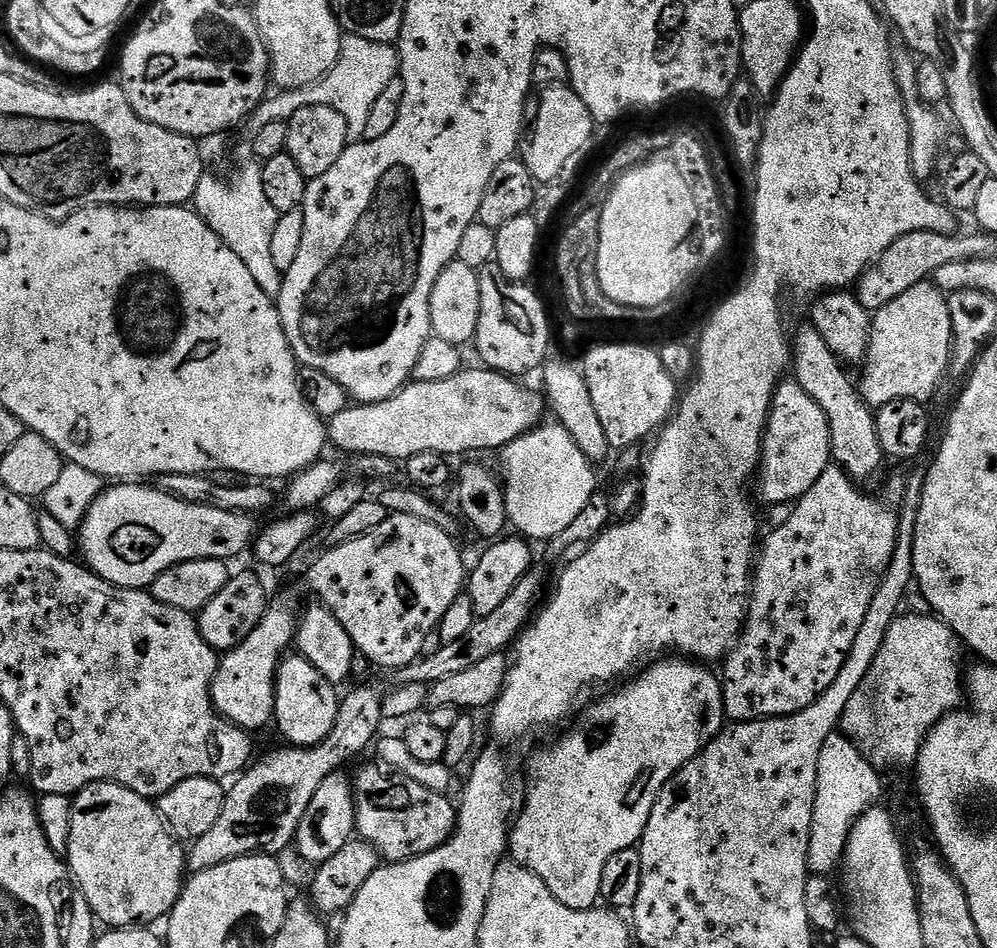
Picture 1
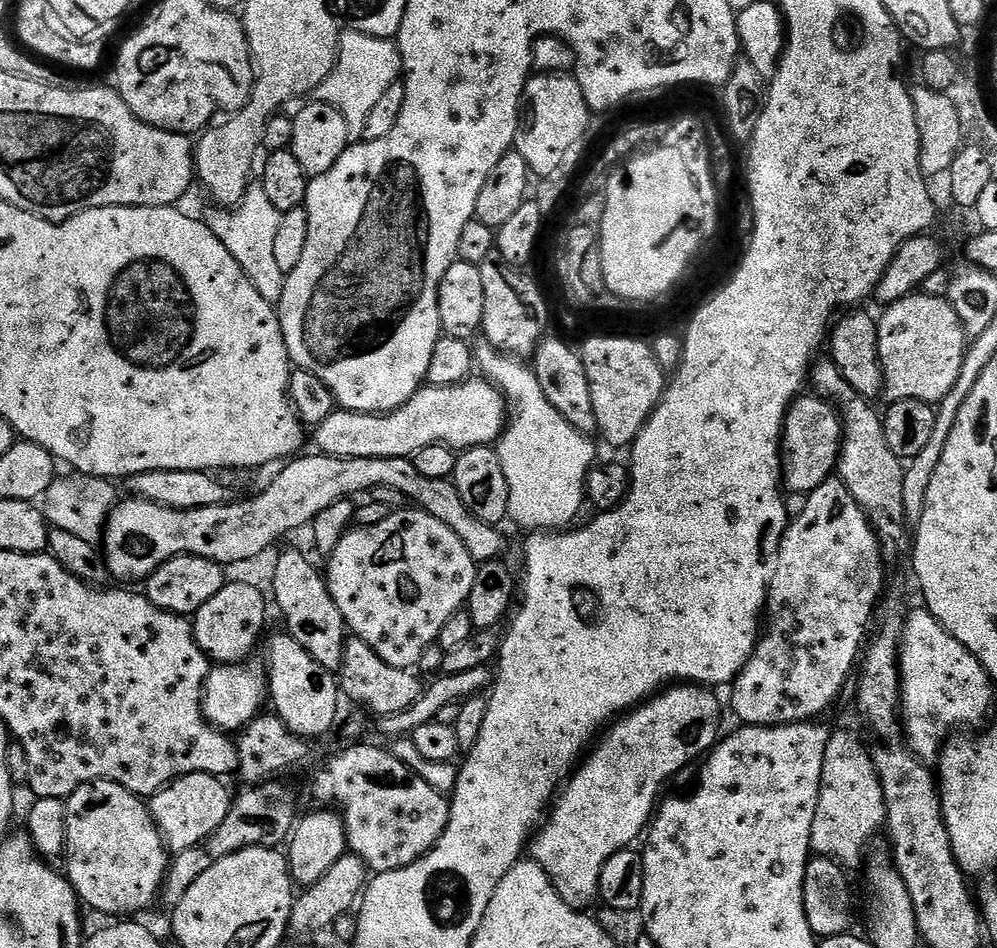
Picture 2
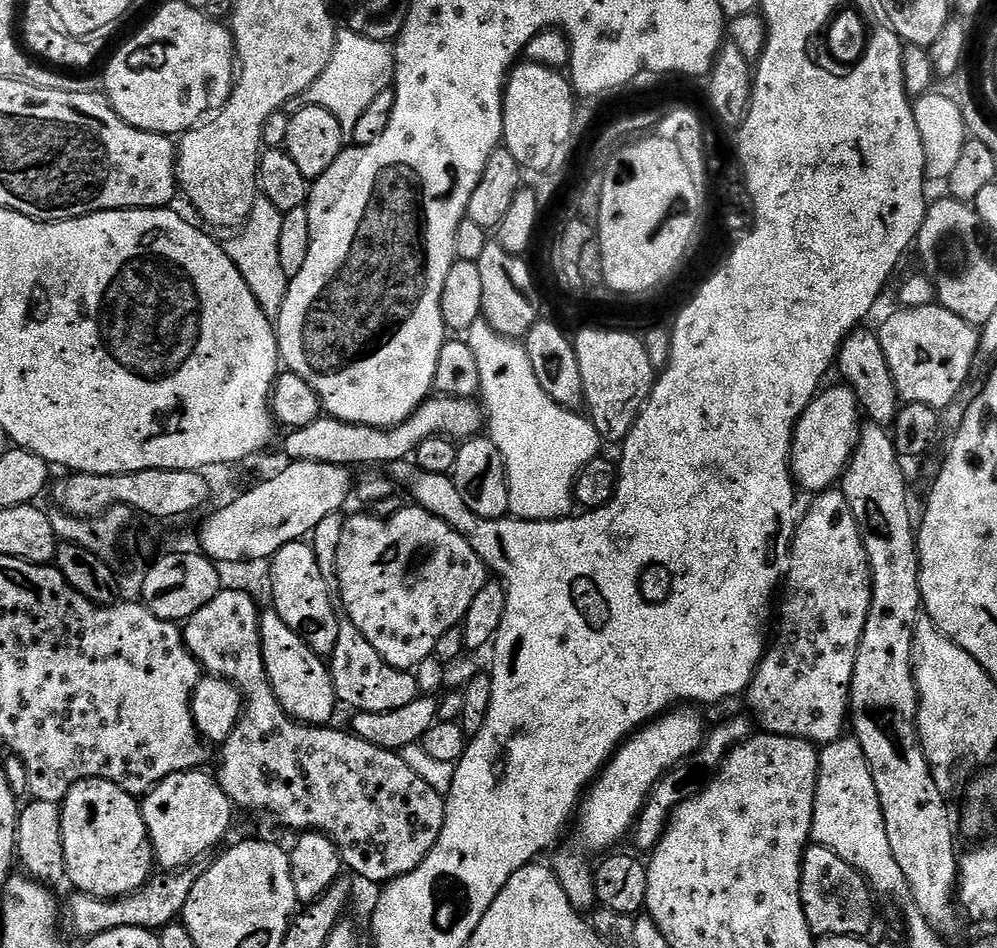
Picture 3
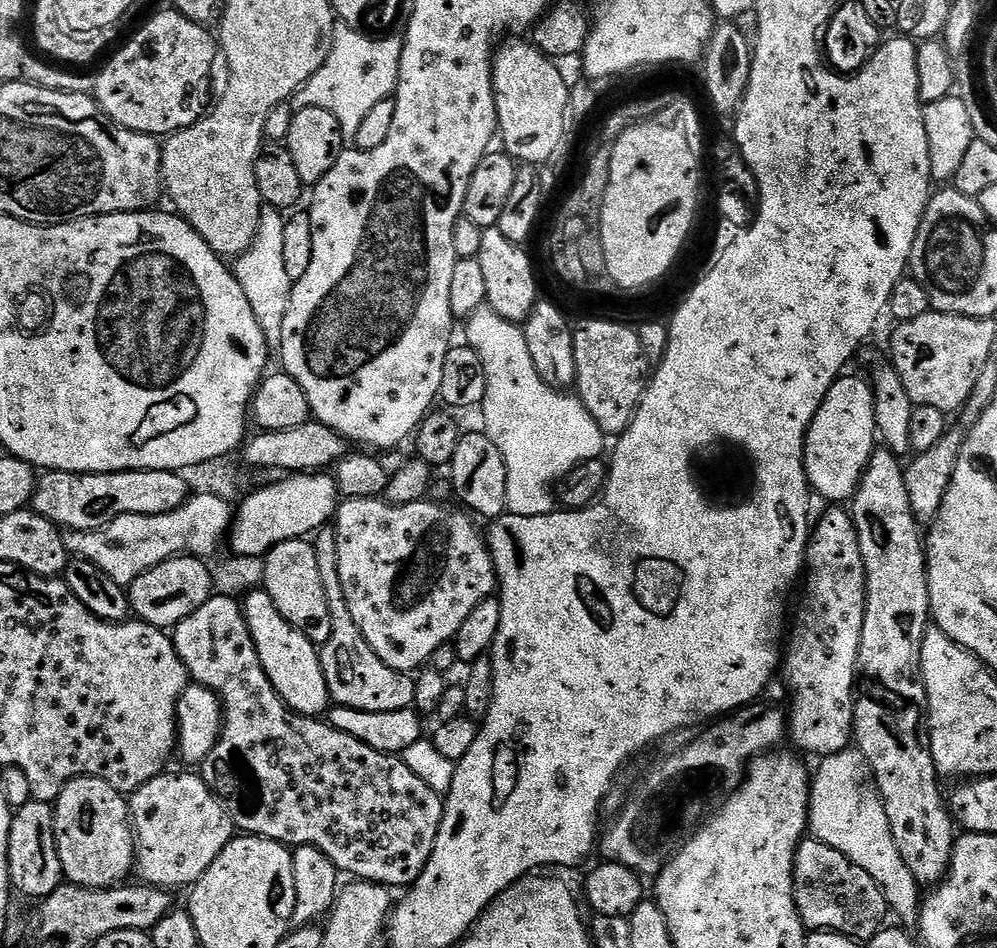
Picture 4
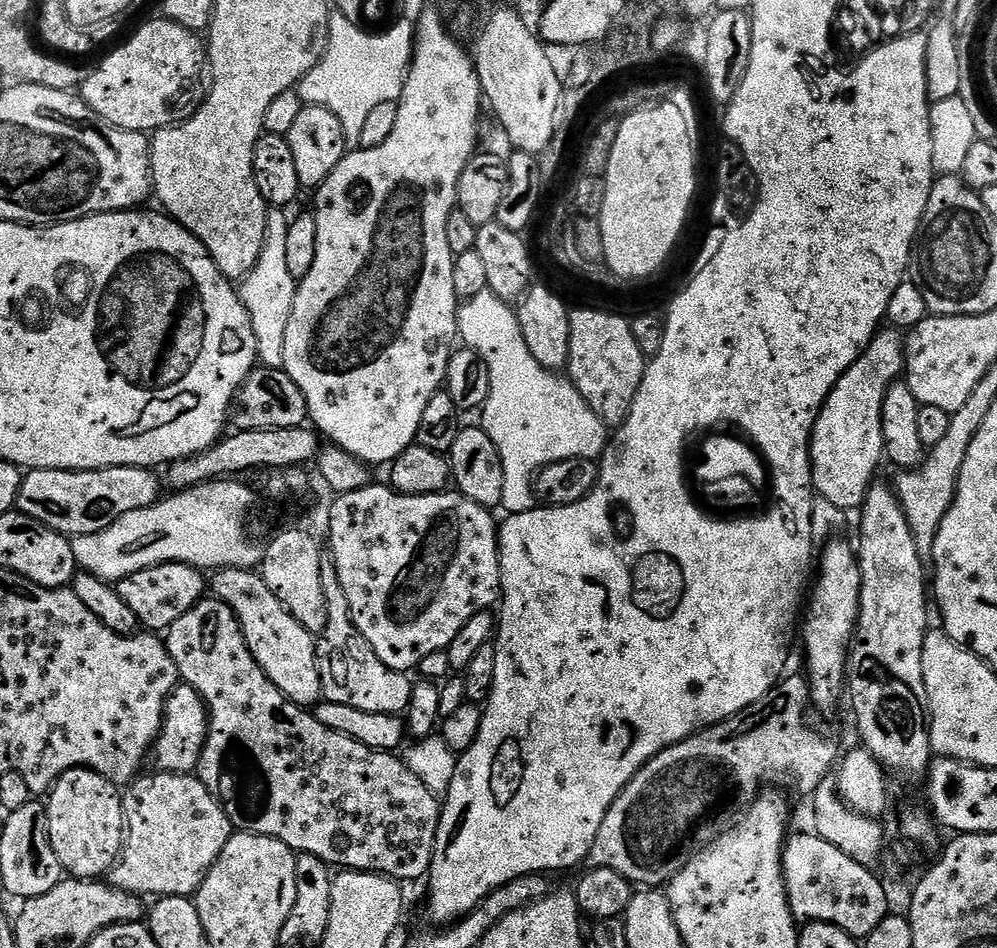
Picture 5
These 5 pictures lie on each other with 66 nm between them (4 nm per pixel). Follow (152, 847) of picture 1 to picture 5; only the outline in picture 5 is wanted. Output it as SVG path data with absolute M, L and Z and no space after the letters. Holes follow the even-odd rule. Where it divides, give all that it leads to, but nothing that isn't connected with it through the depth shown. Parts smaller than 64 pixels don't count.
M75 768L57 778L46 796L50 846L69 877L100 880L111 873L124 851L124 802L117 785L88 768Z

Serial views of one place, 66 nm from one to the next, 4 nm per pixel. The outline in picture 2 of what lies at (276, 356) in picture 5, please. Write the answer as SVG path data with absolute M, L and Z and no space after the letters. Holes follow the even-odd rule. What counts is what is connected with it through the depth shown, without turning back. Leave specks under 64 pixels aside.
M252 182L248 185L248 192L242 198L242 202L236 205L234 210L221 210L212 206L206 215L206 223L210 231L234 254L234 262L242 266L246 278L254 282L254 290L266 298L273 306L279 305L284 289L285 273L279 268L274 255L274 241L278 234L278 222L281 212L274 210L270 198L266 198L266 190L262 190L259 182Z

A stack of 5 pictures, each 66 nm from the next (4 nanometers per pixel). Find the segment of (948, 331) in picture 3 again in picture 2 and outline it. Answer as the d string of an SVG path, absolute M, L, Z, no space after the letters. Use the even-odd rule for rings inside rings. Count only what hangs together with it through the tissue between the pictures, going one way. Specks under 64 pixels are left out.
M913 294L887 305L879 313L878 354L884 375L883 395L889 401L914 398L930 405L939 404L954 382L966 351L964 327L954 310L942 296Z

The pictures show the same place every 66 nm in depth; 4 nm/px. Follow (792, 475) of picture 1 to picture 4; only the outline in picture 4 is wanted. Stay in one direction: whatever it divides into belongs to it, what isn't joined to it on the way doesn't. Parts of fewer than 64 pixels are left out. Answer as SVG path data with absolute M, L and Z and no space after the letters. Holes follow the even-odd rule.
M841 375L830 386L830 394L822 398L822 406L804 434L804 473L809 489L829 502L851 501L878 447L872 385L865 377L848 375Z

